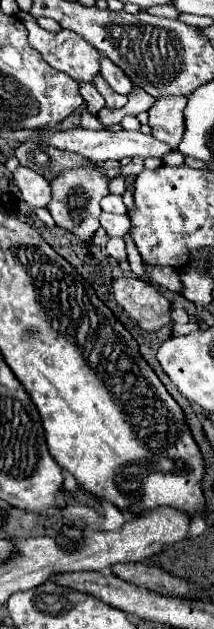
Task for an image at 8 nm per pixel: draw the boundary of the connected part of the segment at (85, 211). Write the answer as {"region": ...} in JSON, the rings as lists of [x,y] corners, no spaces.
{"region":[[[90,163],[88,167],[74,167],[62,171],[56,179],[52,179],[52,199],[48,203],[48,211],[52,213],[58,227],[64,227],[72,233],[76,233],[82,239],[90,239],[94,231],[100,227],[98,215],[100,215],[100,199],[110,193],[110,177],[106,173]]]}

